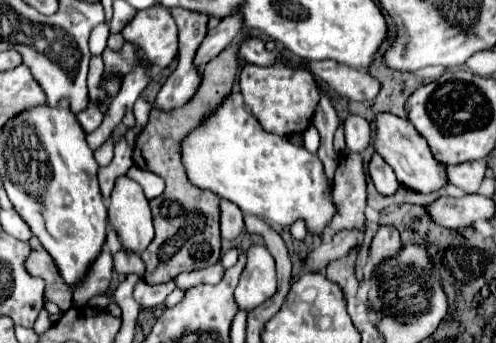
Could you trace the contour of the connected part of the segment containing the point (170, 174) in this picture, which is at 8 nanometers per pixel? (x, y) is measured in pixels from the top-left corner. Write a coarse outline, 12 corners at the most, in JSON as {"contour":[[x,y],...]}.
{"contour":[[240,42],[204,66],[190,102],[152,108],[136,166],[166,190],[144,280],[220,260],[220,196],[188,180],[180,144],[232,94]]}

